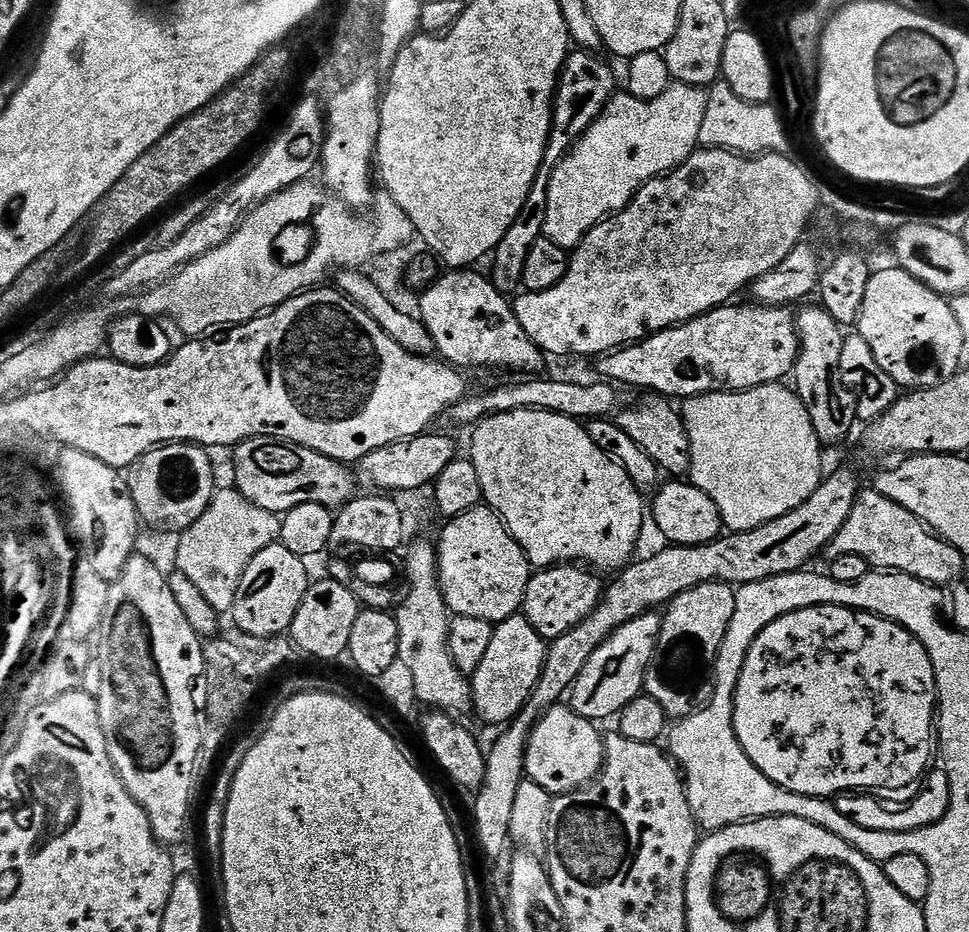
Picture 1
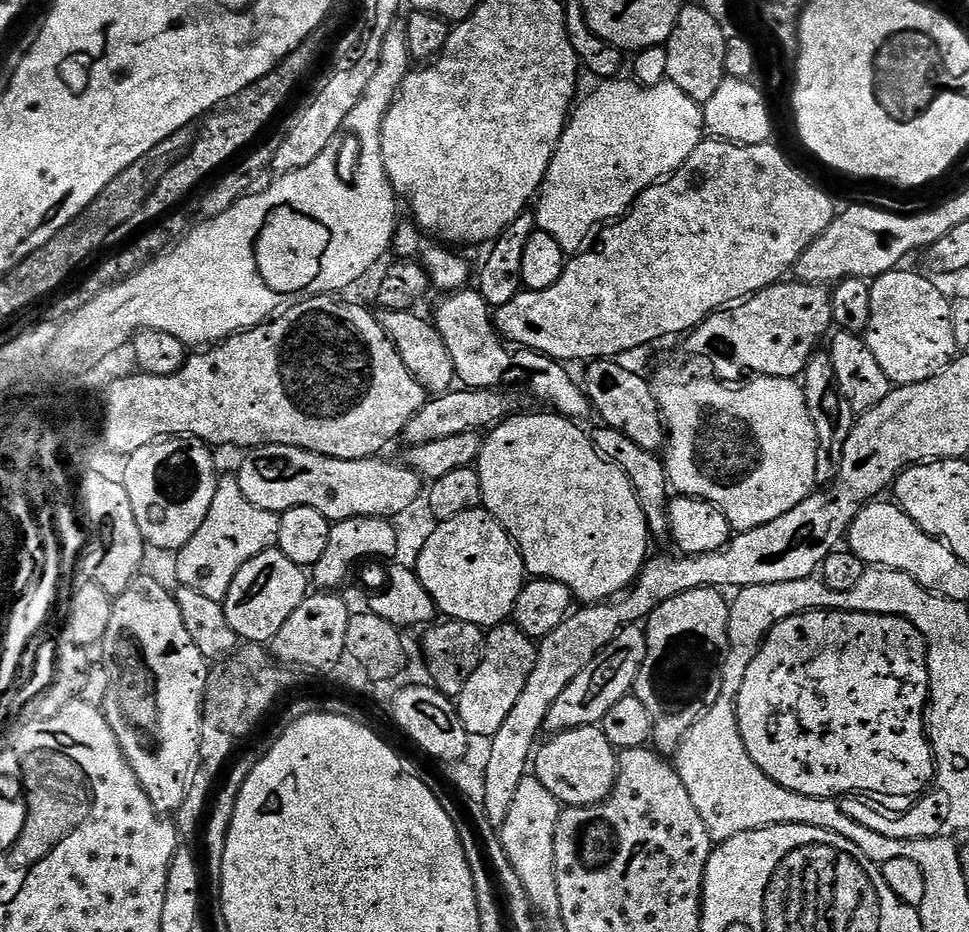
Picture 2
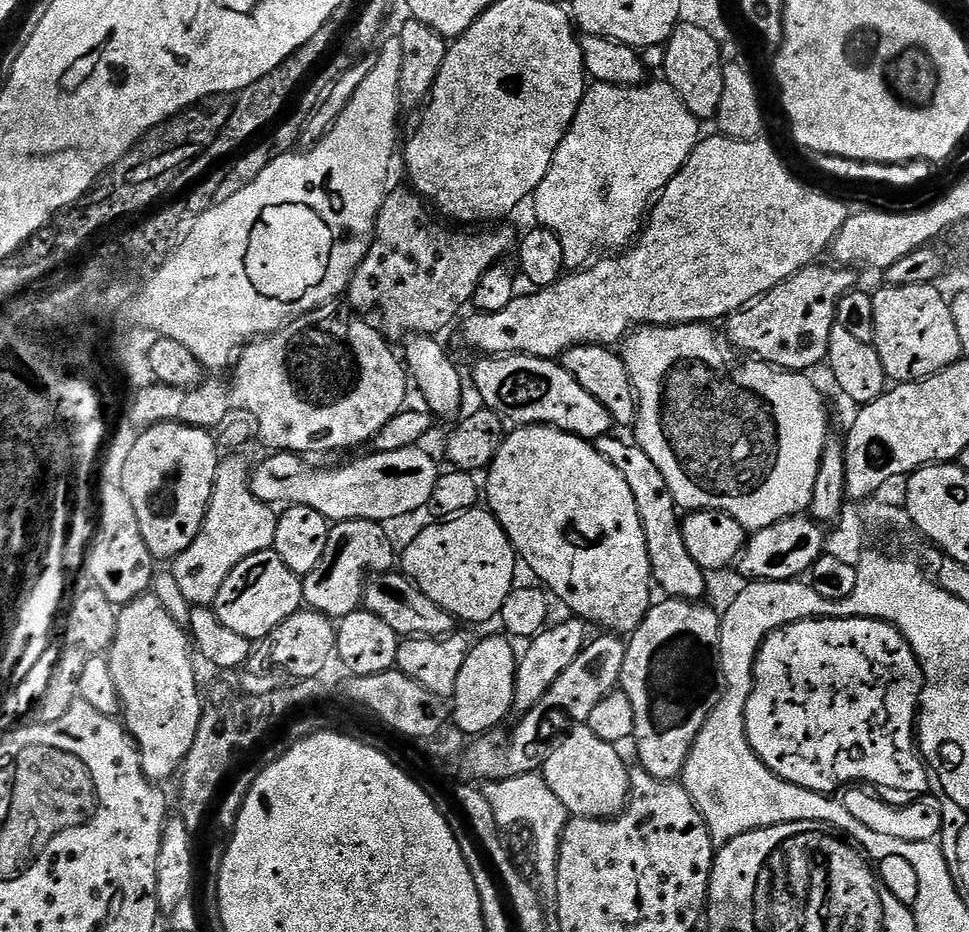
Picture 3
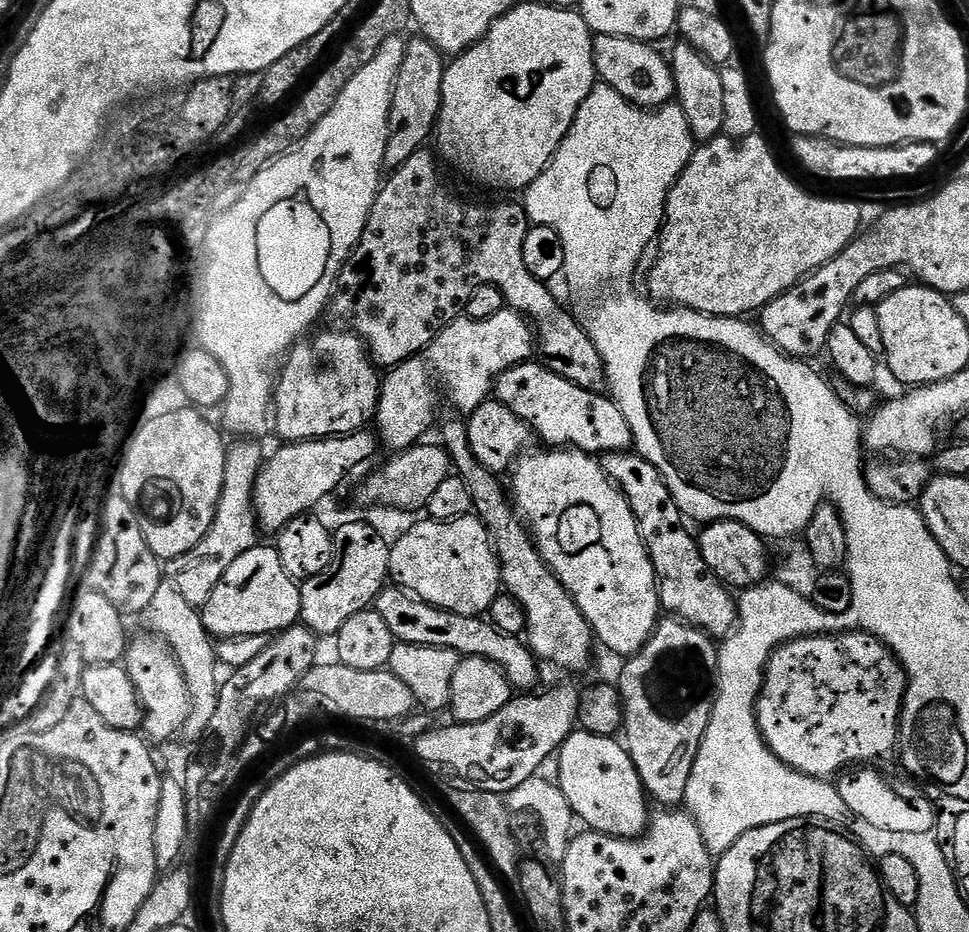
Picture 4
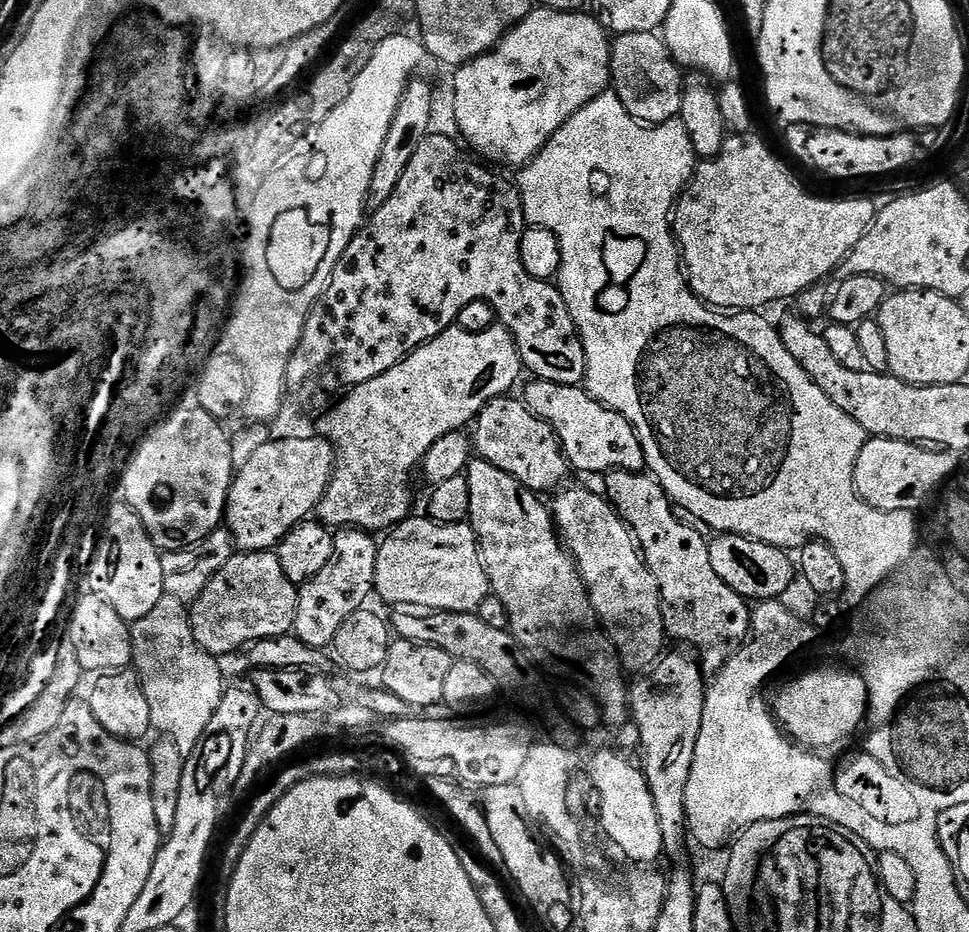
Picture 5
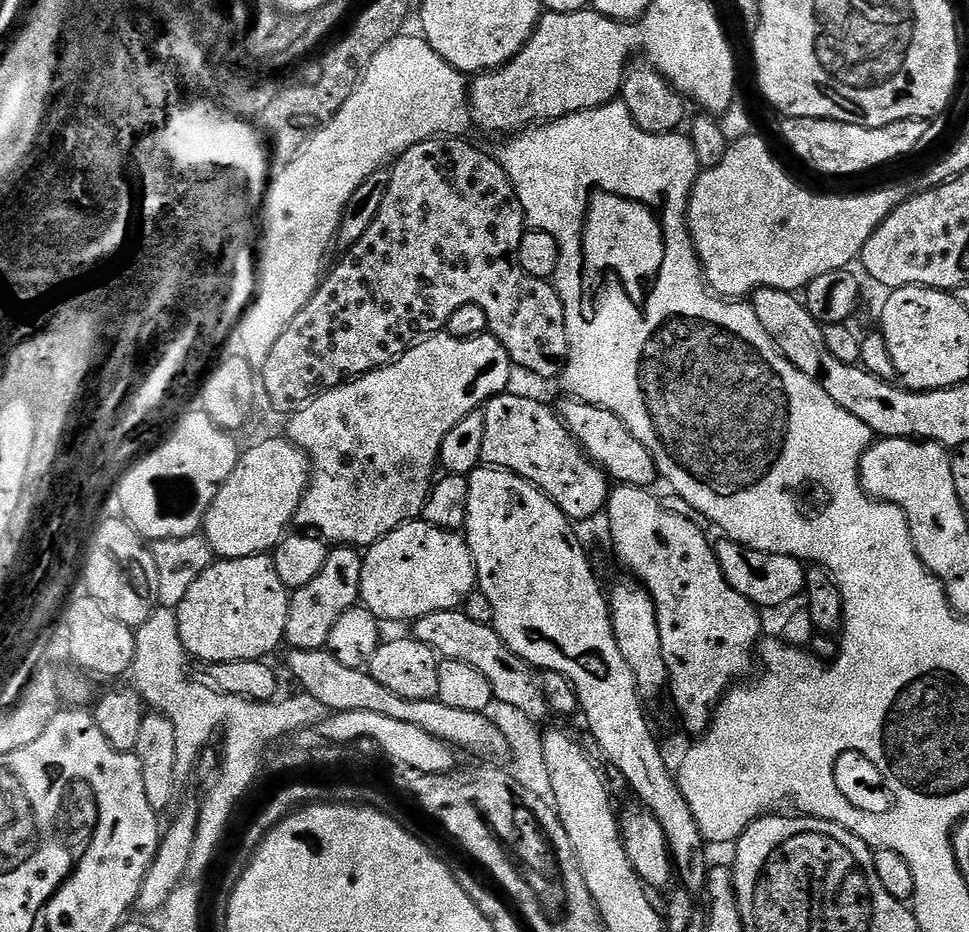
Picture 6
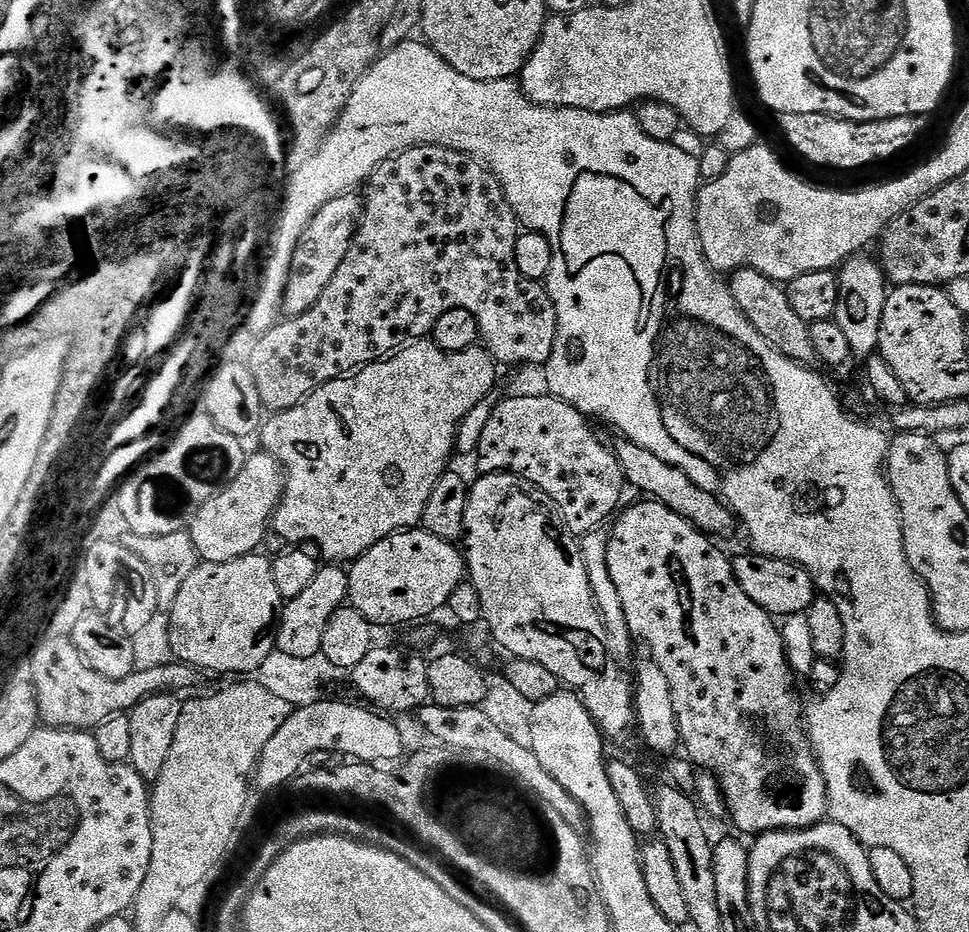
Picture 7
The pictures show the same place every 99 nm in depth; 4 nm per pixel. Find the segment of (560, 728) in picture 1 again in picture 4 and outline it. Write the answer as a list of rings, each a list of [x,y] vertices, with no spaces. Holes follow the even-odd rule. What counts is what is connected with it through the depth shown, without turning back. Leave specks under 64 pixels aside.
[[[573,731],[560,748],[555,764],[555,779],[575,812],[575,819],[585,820],[591,831],[618,836],[621,840],[635,840],[648,829],[650,800],[627,747],[619,739]]]

